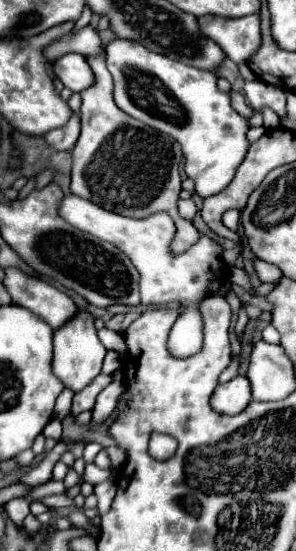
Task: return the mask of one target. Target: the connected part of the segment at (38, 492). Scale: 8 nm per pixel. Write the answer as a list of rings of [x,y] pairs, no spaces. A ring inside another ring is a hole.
[[[51,479],[49,483],[35,487],[31,493],[27,493],[27,495],[23,495],[23,497],[25,497],[25,499],[43,499],[43,497],[47,497],[47,495],[63,493],[63,491],[65,491],[65,485],[59,483],[59,481],[53,481],[53,479]]]

